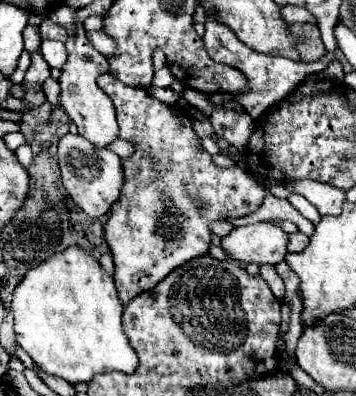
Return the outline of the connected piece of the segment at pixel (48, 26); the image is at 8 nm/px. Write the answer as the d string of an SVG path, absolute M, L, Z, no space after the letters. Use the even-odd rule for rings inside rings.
M45 18L39 24L39 36L41 36L41 42L43 40L65 40L67 38L67 32L59 24L55 24L49 18Z

